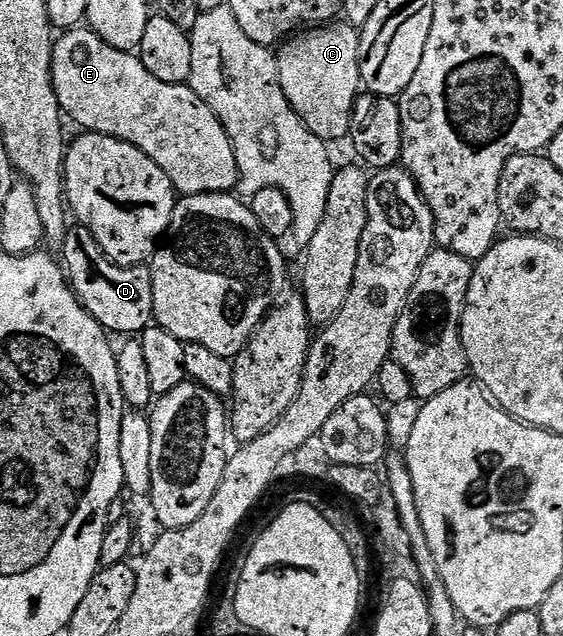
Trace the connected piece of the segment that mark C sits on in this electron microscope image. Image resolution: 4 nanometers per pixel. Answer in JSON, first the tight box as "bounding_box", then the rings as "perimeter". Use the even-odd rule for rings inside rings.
{"bounding_box":[276,23,363,143],"perimeter":[[[348,23],[337,24],[304,30],[288,38],[276,54],[283,95],[305,126],[326,143],[345,141],[350,136],[353,109],[363,89],[359,71],[360,32]]]}

